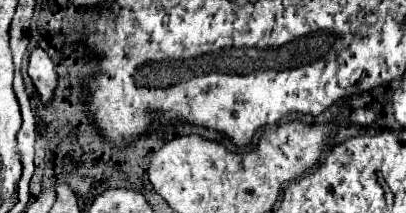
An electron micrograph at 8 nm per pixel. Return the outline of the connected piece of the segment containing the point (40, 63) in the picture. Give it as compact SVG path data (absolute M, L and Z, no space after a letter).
M36 47L30 53L28 75L32 77L32 83L34 83L40 99L42 99L42 103L48 105L54 99L54 89L58 85L58 75L54 71L54 63L50 61L50 57L44 49Z

